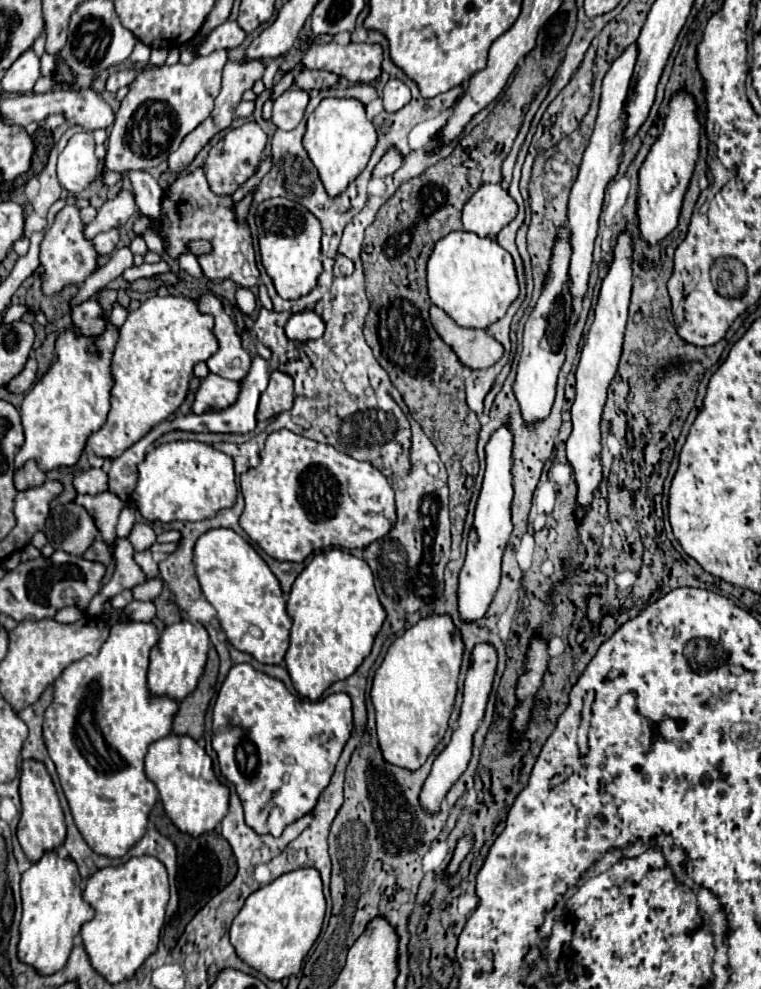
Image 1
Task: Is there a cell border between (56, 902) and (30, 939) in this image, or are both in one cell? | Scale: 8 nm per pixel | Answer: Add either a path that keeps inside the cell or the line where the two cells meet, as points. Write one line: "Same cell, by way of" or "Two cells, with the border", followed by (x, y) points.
Same cell, by way of (46, 920)

